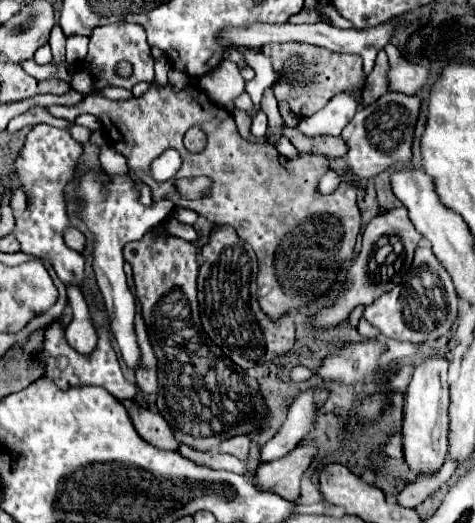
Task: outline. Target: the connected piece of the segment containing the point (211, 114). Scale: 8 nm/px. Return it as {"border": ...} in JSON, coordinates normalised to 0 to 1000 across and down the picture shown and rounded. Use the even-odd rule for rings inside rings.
{"border":[[[356,164],[318,168],[297,187],[276,191],[179,184],[162,203],[133,207],[133,218],[124,218],[124,203],[99,203],[95,210],[145,233],[175,214],[204,222],[221,237],[229,264],[238,264],[225,275],[267,302],[288,344],[318,356],[322,382],[360,382],[368,394],[411,402],[448,428],[491,432],[541,486],[541,574],[571,612],[587,612],[684,566],[709,539],[722,501],[743,493],[747,459],[760,440],[747,356],[718,348],[701,371],[676,371],[672,340],[693,325],[684,298],[634,294],[629,306],[596,306],[600,298],[566,275],[516,268],[491,222],[474,207],[453,203],[415,164],[381,176],[364,176]],[[402,241],[419,241],[436,260],[436,279],[419,294],[398,291],[385,275],[385,260]],[[347,283],[368,283],[385,302],[373,340],[440,337],[453,348],[436,375],[394,386],[368,367],[364,344],[326,348],[318,340],[314,314]]]}

